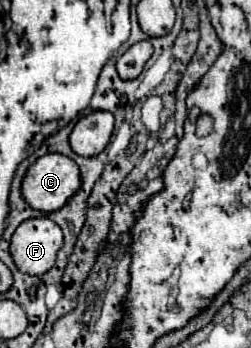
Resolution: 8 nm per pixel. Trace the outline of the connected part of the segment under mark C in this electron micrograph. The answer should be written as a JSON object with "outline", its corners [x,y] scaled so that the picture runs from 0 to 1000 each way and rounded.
{"outline":[[[183,443],[120,477],[88,523],[88,563],[135,603],[223,609],[319,534],[311,471],[287,454],[255,443]]]}

